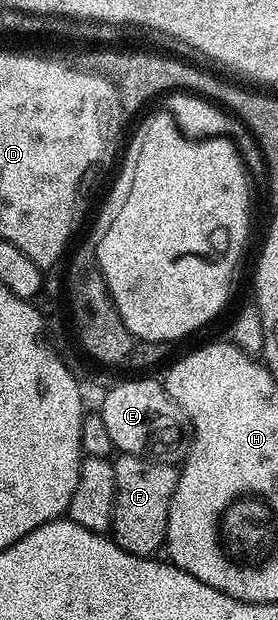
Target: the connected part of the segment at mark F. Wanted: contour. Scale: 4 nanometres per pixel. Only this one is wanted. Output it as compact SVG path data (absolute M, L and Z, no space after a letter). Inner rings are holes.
M123 453L113 458L116 471L116 503L114 504L114 523L112 539L124 551L137 557L154 557L157 549L161 550L166 544L166 524L168 523L168 507L172 503L172 495L176 491L178 474L177 464L161 459L134 457Z

